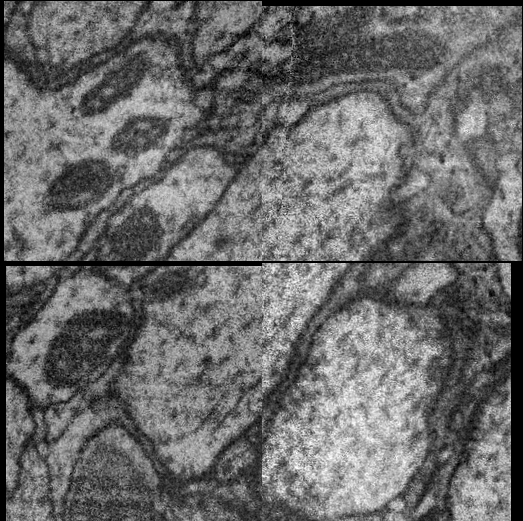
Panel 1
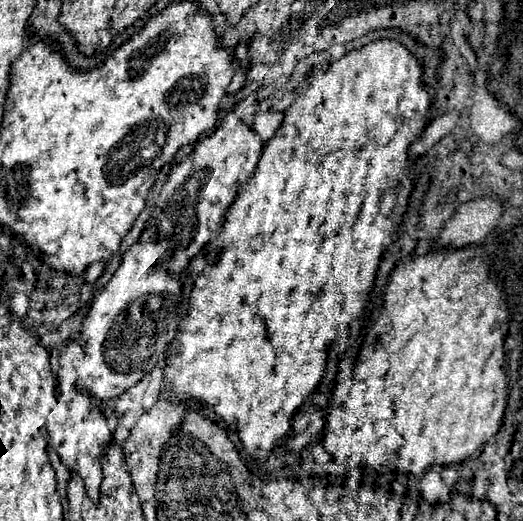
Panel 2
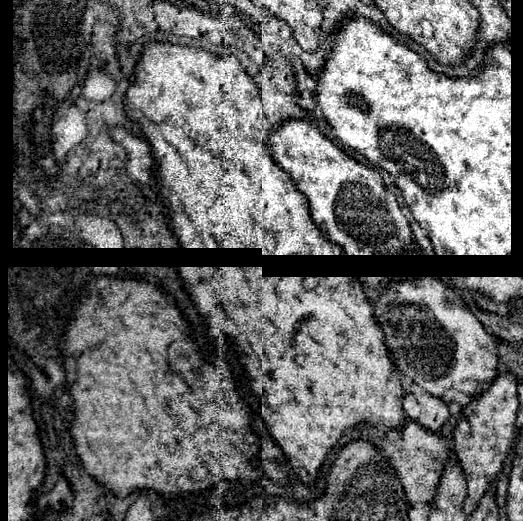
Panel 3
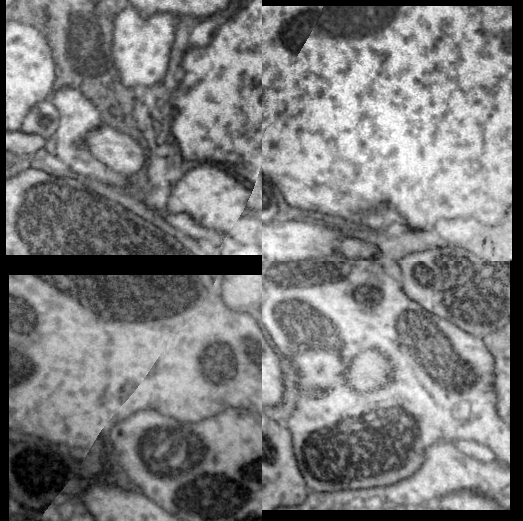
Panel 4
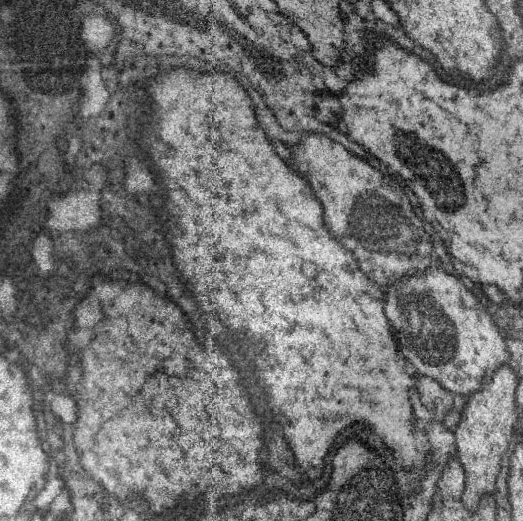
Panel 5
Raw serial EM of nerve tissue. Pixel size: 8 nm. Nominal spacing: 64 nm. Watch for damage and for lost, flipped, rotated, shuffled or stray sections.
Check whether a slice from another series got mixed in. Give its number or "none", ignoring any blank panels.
4

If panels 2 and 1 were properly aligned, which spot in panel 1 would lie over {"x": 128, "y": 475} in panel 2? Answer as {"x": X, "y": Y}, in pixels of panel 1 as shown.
{"x": 45, "y": 491}

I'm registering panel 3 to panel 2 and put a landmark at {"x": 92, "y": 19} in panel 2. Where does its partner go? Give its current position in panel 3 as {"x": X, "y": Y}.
{"x": 441, "y": 19}

